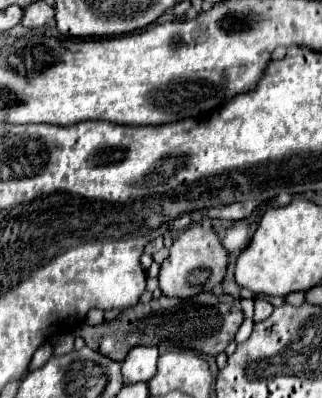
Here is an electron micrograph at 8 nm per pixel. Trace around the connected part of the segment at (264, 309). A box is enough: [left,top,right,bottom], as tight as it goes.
[254,298,272,322]

